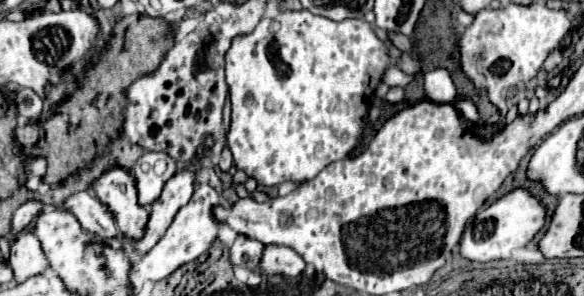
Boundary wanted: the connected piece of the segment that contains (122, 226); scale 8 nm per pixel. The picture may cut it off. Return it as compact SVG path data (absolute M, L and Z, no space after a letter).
M113 167L93 183L93 191L113 211L119 231L129 241L141 239L145 235L149 211L139 207L135 177L129 171Z

